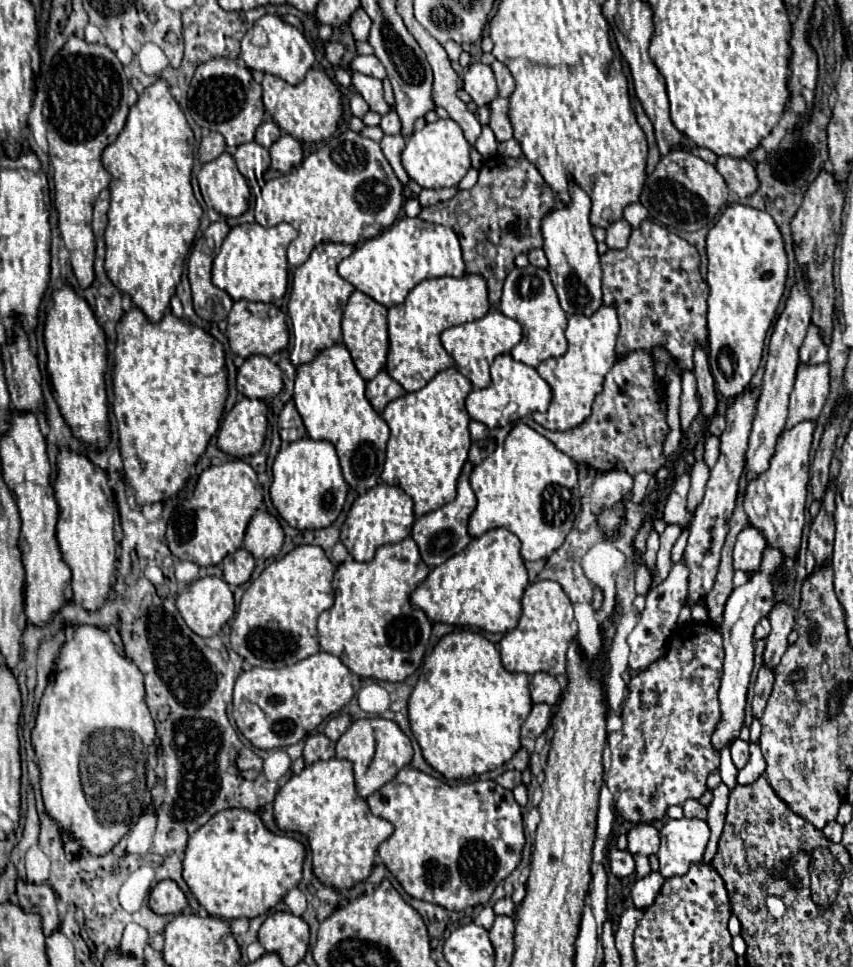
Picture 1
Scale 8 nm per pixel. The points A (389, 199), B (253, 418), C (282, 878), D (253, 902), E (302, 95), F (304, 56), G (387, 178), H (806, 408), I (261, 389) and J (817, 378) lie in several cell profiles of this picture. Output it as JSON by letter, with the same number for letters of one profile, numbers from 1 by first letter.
{"A":1,"B":2,"C":3,"D":3,"E":4,"F":5,"G":1,"H":6,"I":7,"J":6}

